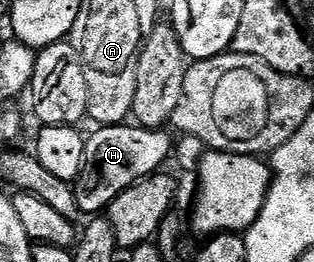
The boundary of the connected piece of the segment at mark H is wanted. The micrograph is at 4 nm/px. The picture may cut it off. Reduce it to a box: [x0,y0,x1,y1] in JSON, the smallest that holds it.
[72,125,172,217]

